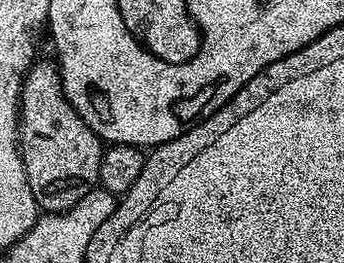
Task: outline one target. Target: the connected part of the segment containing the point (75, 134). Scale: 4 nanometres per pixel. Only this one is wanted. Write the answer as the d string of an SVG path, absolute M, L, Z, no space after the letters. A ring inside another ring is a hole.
M35 62L22 81L20 150L28 185L32 189L32 197L36 197L38 206L43 212L57 213L72 209L72 205L79 203L89 191L99 186L98 174L104 144L66 99L66 95L62 92L62 76L59 68L53 62L50 63Z

